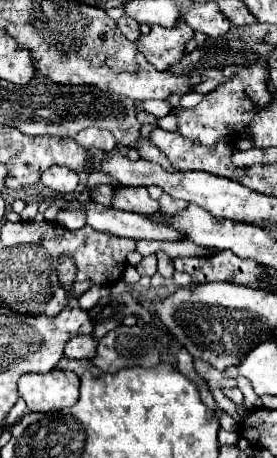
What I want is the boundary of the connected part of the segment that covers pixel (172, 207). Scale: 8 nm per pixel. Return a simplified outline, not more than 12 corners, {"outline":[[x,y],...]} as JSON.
{"outline":[[161,195],[159,207],[167,215],[175,215],[189,203]]}

